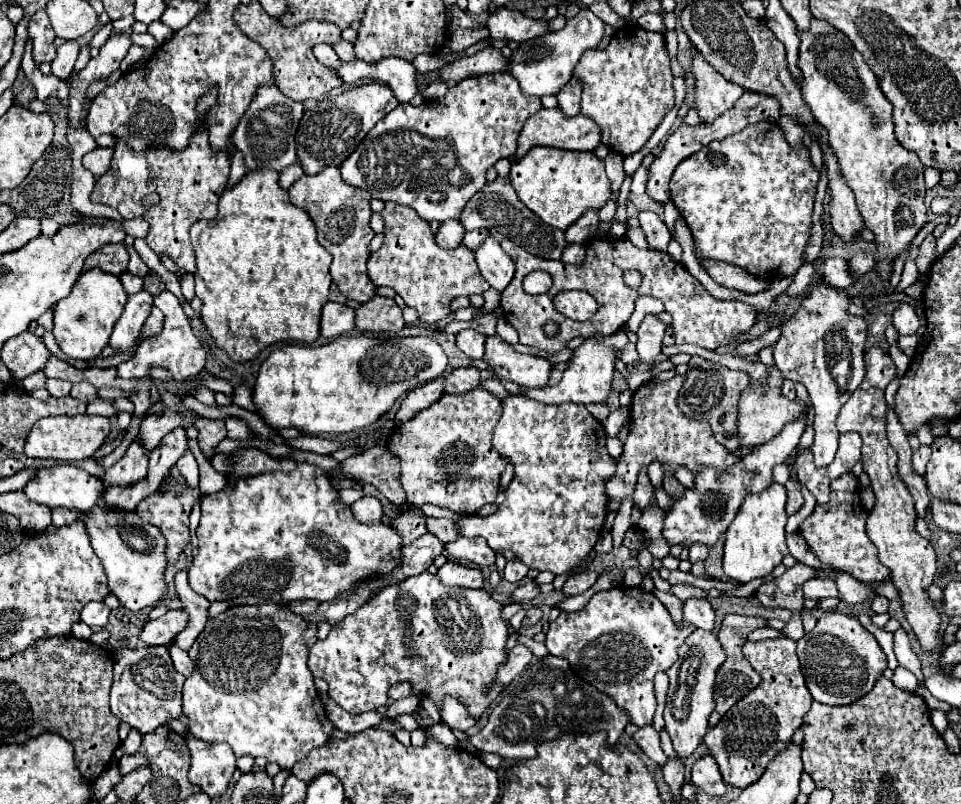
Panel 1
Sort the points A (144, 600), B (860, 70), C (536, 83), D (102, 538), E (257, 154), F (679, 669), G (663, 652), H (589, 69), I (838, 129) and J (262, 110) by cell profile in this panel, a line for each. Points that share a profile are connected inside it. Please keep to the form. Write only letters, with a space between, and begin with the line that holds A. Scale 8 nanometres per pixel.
A D
B I
C
E J
F
G
H

